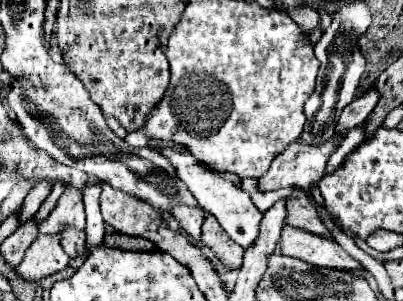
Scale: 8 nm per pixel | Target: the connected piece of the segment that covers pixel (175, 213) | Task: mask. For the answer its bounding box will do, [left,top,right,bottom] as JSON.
[170,205,204,241]

